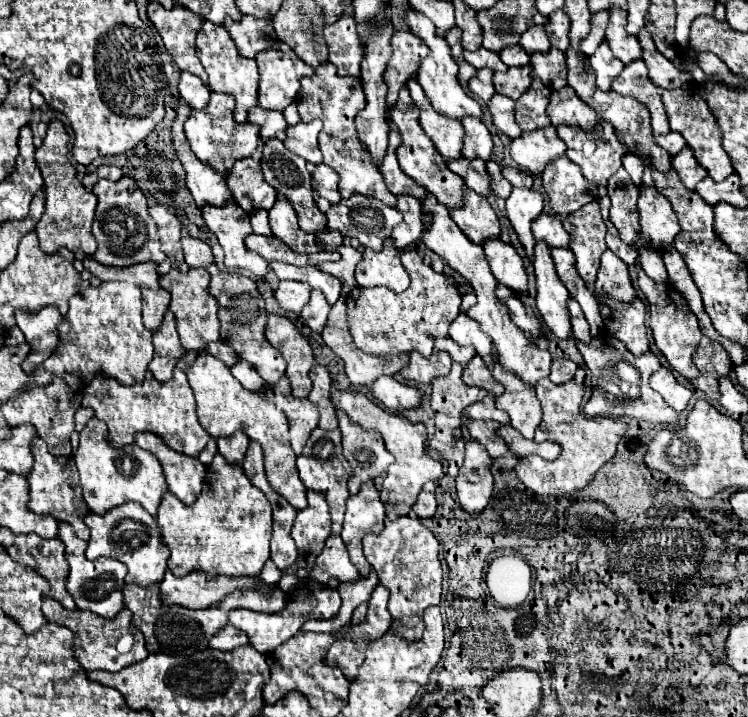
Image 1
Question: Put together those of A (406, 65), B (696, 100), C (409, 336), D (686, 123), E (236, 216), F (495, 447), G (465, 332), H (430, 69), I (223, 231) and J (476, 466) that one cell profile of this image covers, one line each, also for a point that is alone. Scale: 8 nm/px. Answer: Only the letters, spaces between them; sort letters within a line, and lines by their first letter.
A
B D
C
E I
F
G
H
J

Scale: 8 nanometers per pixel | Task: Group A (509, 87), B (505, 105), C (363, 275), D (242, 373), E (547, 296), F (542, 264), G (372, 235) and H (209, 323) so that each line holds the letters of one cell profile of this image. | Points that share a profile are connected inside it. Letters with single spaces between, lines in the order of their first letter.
A
B
C
D
E F
G
H

